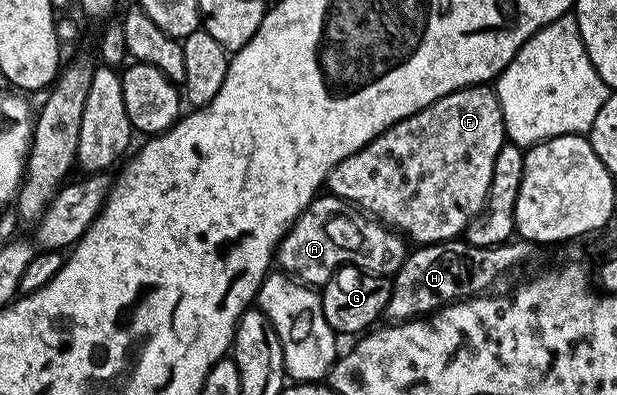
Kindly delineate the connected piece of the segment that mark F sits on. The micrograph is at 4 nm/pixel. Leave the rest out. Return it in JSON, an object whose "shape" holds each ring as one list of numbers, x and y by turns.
{"shape":[[489,84,470,85,436,99,436,103,388,127,388,131,372,139,360,151,348,155,348,159,335,165,327,175,325,188,375,221,401,233,415,246,452,241,465,234,472,218,484,207,496,154,507,141,497,92]]}

